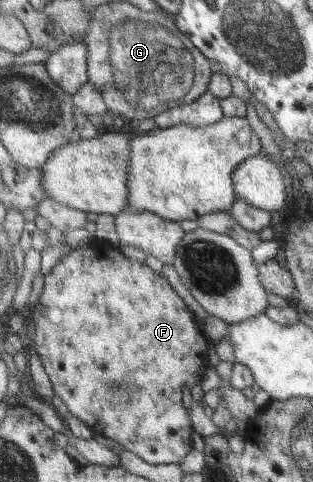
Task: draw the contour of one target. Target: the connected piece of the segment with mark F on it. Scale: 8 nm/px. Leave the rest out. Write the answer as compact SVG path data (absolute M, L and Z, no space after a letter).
M105 244L105 250L90 245L88 247L73 248L68 255L61 257L59 262L53 266L52 270L44 276L44 288L41 292L39 301L30 306L32 320L35 321L35 330L33 330L33 348L39 355L39 360L49 375L53 384L53 391L65 404L68 411L84 422L93 433L111 438L117 444L118 448L124 448L139 456L143 461L149 464L180 464L188 457L191 452L191 420L187 418L189 412L183 406L183 386L186 390L201 382L203 362L207 361L207 338L199 332L195 322L191 322L191 312L187 310L185 302L177 296L177 292L171 288L171 284L163 278L163 274L155 274L151 267L143 261L123 256L109 244Z

